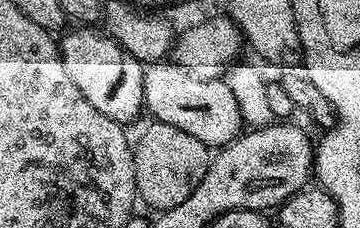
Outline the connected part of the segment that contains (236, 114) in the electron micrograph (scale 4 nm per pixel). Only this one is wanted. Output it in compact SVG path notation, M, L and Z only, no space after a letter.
M164 60L161 62L152 62L143 71L143 105L146 113L154 121L171 124L174 128L179 128L182 132L187 132L196 140L208 148L222 148L238 138L244 133L245 123L243 120L241 108L238 107L237 99L230 91L229 84L222 77L205 79L198 74L190 73L183 69L179 64Z

